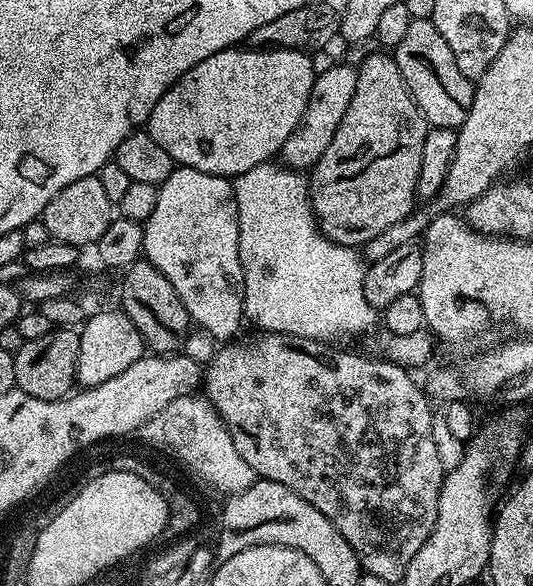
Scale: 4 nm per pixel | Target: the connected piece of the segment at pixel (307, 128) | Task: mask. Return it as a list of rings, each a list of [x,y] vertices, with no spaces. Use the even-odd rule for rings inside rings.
[[[330,65],[319,72],[314,79],[314,86],[310,92],[310,106],[302,117],[302,124],[296,127],[292,135],[284,143],[280,154],[281,160],[289,168],[299,171],[309,171],[328,151],[328,143],[332,143],[332,135],[336,127],[340,127],[340,119],[344,119],[344,111],[348,111],[348,103],[352,103],[352,95],[356,92],[357,68],[350,65]]]

